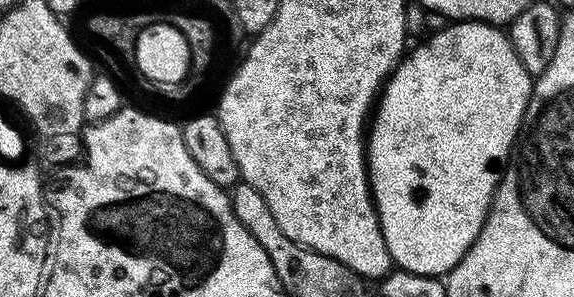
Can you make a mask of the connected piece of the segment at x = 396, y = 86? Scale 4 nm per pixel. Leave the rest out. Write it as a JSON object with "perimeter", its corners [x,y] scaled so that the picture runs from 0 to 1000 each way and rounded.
{"perimeter":[[[803,67],[786,74],[767,108],[758,108],[739,148],[704,185],[686,242],[674,259],[666,313],[650,377],[639,475],[639,589],[646,609],[646,670],[653,680],[653,717],[660,727],[660,758],[667,778],[667,811],[674,818],[674,852],[693,899],[740,923],[770,933],[794,902],[800,875],[821,838],[821,822],[834,795],[841,751],[848,741],[848,714],[855,704],[855,673],[869,623],[869,596],[890,535],[890,515],[911,424],[911,387],[925,327],[929,256],[909,219],[908,195],[897,178],[890,125],[875,91],[859,81],[836,81],[833,67]]]}

